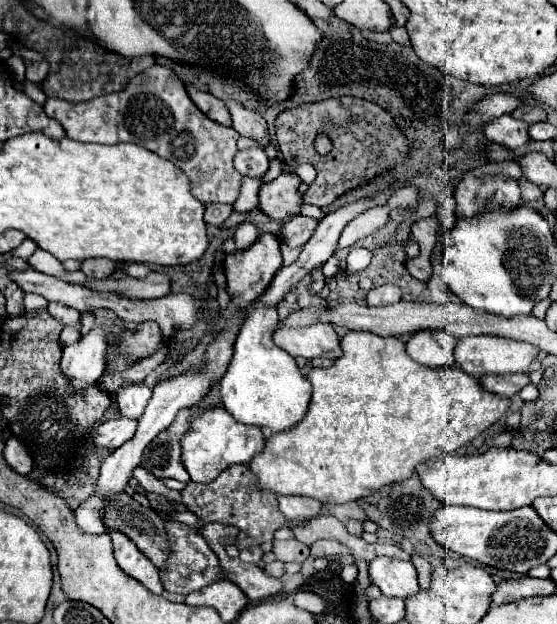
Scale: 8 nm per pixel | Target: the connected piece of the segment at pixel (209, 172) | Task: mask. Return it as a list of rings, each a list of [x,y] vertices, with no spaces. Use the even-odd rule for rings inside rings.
[[[155,64],[145,74],[135,76],[129,80],[121,92],[103,94],[97,98],[91,98],[87,102],[69,102],[63,98],[47,98],[45,102],[45,114],[53,120],[57,120],[63,128],[67,138],[77,142],[99,142],[99,144],[117,144],[117,142],[135,142],[167,160],[177,164],[189,178],[191,178],[191,192],[197,196],[199,202],[223,202],[233,204],[241,190],[243,176],[233,166],[233,156],[237,152],[237,138],[239,134],[223,124],[217,124],[209,120],[199,108],[191,102],[187,96],[181,78],[167,66]]]

